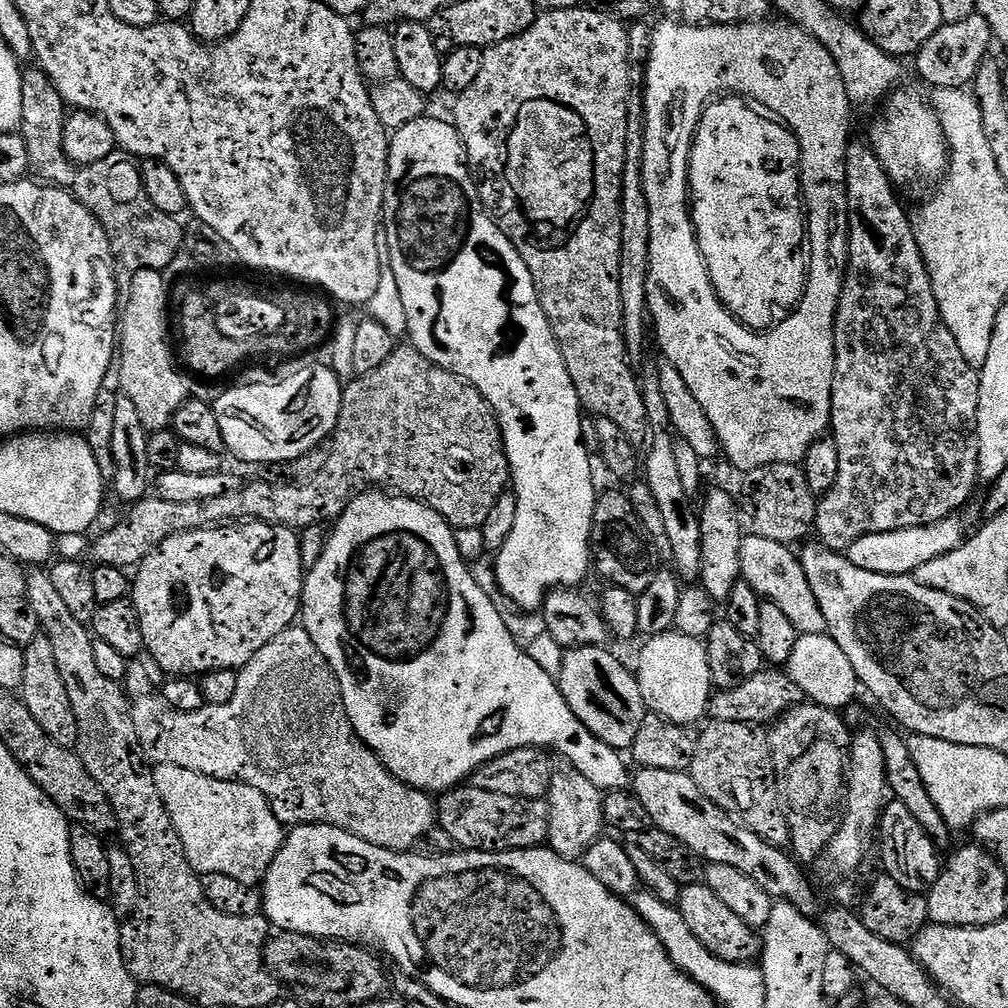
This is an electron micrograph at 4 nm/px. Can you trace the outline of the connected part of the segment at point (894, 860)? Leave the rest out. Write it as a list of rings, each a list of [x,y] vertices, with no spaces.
[[[892,802],[885,807],[878,825],[878,844],[879,840],[883,871],[894,878],[898,886],[924,894],[932,889],[936,880],[941,879],[942,860],[941,857],[936,857],[937,841],[921,826],[920,820],[914,818],[910,810],[906,810],[904,804]]]

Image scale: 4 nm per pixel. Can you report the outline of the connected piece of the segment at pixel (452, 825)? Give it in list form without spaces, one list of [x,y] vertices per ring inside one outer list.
[[[471,786],[448,789],[435,801],[438,828],[441,828],[455,847],[469,852],[511,852],[513,848],[538,848],[548,839],[547,799],[527,800],[510,798],[510,794],[493,794],[491,790],[478,790]]]

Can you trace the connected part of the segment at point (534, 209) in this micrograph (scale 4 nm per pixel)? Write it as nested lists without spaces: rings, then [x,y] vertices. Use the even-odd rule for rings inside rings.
[[[536,104],[534,110],[526,110],[530,114],[530,120],[536,120],[536,150],[532,150],[532,158],[524,160],[524,180],[512,180],[516,184],[516,192],[524,196],[520,204],[528,204],[523,215],[530,219],[533,225],[538,222],[574,222],[585,215],[584,207],[587,209],[592,203],[592,195],[596,189],[596,171],[594,170],[594,154],[592,153],[592,141],[588,138],[588,127],[584,120],[576,120],[576,116],[568,116],[564,108],[556,108],[556,104]]]

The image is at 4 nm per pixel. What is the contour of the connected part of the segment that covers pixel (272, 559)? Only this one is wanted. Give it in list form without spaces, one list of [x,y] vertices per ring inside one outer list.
[[[261,520],[233,522],[230,530],[232,566],[226,566],[222,598],[228,598],[234,610],[226,610],[226,668],[239,670],[278,634],[293,627],[302,612],[306,563],[300,553],[295,531],[283,524],[263,524]]]

